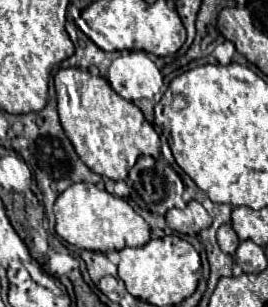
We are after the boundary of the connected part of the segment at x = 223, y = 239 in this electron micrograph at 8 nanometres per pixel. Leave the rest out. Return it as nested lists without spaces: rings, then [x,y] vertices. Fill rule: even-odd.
[[[223,224],[219,230],[217,230],[217,242],[221,246],[221,250],[225,254],[235,254],[237,246],[239,246],[239,236],[235,234],[235,230],[231,228],[231,224]]]

